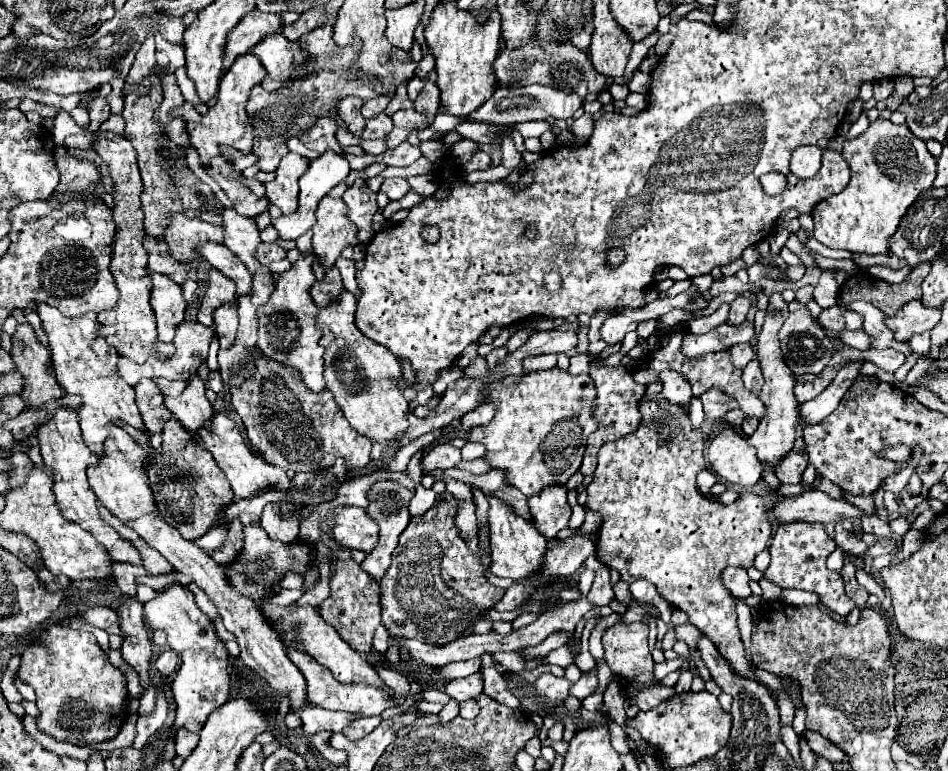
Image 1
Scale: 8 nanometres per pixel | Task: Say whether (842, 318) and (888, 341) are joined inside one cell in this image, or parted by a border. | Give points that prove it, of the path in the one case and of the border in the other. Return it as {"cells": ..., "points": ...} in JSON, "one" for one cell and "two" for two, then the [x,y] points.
{"cells":"two","points":[[846,305],[848,309],[851,309],[852,311],[857,311],[858,313],[860,313],[860,315],[862,315],[862,330]]}

